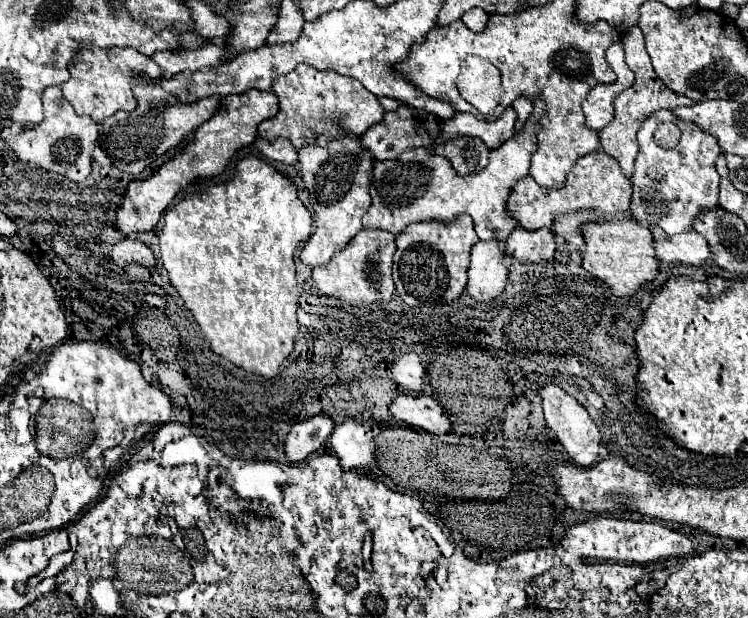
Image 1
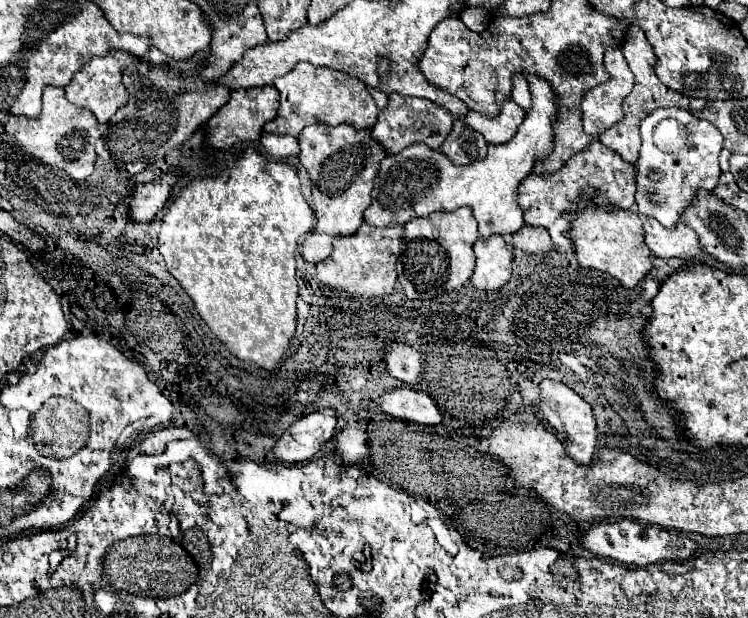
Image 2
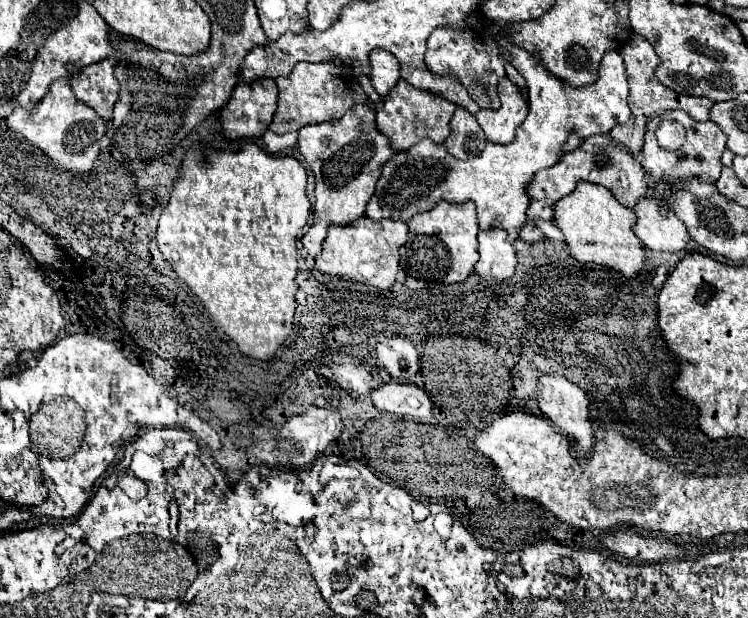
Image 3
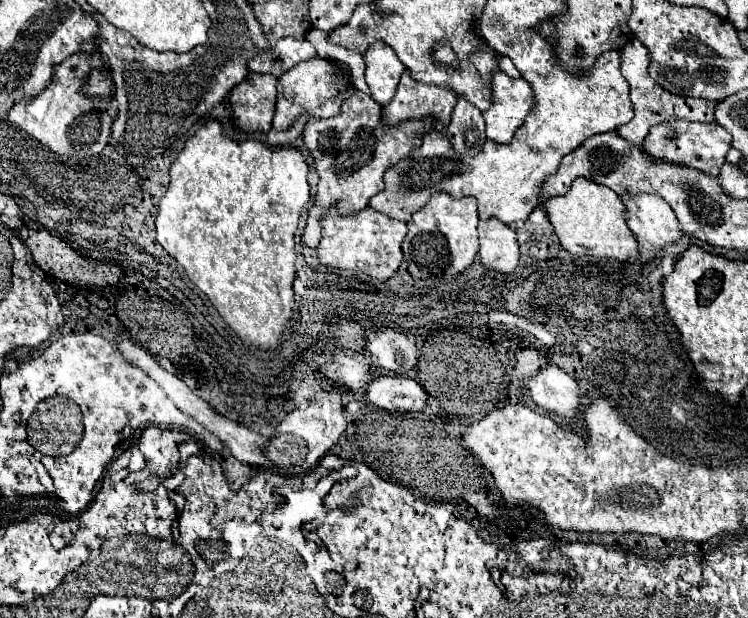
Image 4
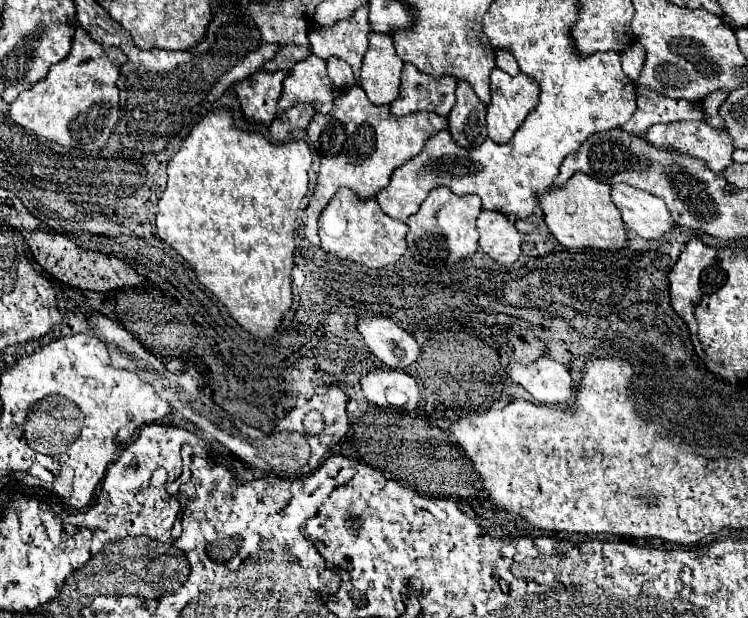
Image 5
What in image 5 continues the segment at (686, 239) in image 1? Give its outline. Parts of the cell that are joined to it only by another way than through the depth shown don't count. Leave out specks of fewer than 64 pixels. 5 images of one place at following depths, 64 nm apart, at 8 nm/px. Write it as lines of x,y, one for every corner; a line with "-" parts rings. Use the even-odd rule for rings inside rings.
612,184
612,202
622,212
624,224
646,240
660,240
674,224
662,198
634,186

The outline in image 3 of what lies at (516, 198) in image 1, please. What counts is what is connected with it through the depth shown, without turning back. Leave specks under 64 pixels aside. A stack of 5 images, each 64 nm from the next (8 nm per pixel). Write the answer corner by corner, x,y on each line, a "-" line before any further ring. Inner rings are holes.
608,134
590,136
574,152
566,152
566,156
556,164
556,168
536,172
536,178
528,188
528,194
530,194
528,218
540,216
544,220
552,220
554,202
560,200
562,196
570,194
576,188
578,180
606,186
628,208
632,208
636,204
636,200
642,194
646,194
646,190
648,190
648,182
646,182
648,172
642,168
640,160
634,154
630,154
620,142
614,142
614,138

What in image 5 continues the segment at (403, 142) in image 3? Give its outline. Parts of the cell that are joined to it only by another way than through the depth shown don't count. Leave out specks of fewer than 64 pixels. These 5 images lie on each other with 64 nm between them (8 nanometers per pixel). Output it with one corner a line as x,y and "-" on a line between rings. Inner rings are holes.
404,64
402,68
402,86
400,96
392,102
390,110
394,116
404,116
408,112
432,110
442,116
448,116
456,98
456,78
444,74
440,78
432,78
412,64

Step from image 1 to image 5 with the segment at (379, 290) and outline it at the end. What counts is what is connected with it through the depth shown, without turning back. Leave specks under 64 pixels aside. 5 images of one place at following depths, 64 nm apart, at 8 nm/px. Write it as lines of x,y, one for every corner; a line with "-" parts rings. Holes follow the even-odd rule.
340,188
320,216
320,248
338,258
360,262
370,269
394,264
407,251
408,226
380,212
376,198
360,198
350,188

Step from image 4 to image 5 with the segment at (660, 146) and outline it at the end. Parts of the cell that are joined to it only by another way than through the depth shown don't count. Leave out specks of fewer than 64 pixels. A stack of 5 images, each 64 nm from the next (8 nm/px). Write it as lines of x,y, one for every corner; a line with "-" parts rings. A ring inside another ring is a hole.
682,120
682,122
668,122
668,124
654,124
648,128
646,132
646,140
650,140
650,144
656,144
658,148
674,148
682,154
690,154
694,158
700,158
706,162
708,168
712,168
714,172
722,172
730,162
732,162
732,140
730,136
722,130
714,130
704,122
696,122
696,120

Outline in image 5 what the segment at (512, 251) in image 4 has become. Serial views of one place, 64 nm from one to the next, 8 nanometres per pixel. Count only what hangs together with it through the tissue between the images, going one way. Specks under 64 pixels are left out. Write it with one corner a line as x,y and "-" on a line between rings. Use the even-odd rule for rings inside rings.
484,210
478,216
478,232
480,232
480,248
490,258
506,266
518,260
524,234
516,228
516,224
508,216

